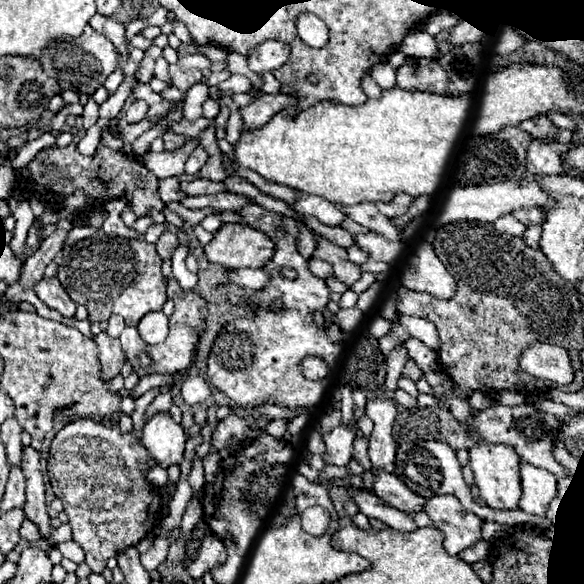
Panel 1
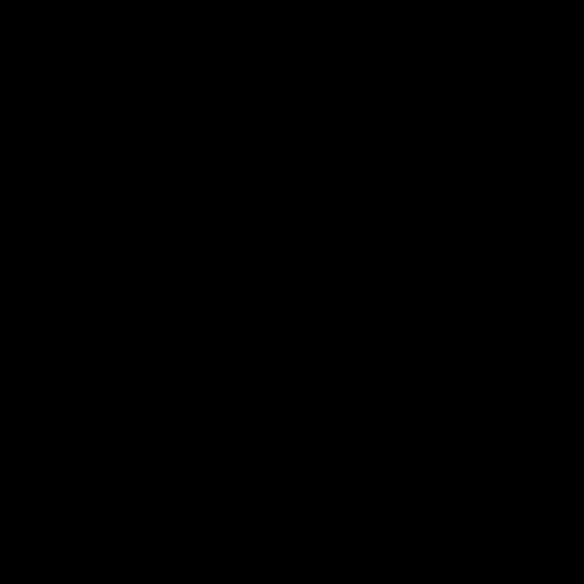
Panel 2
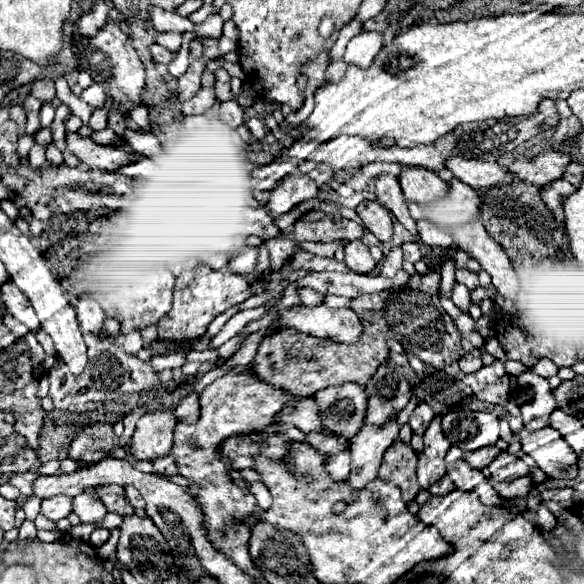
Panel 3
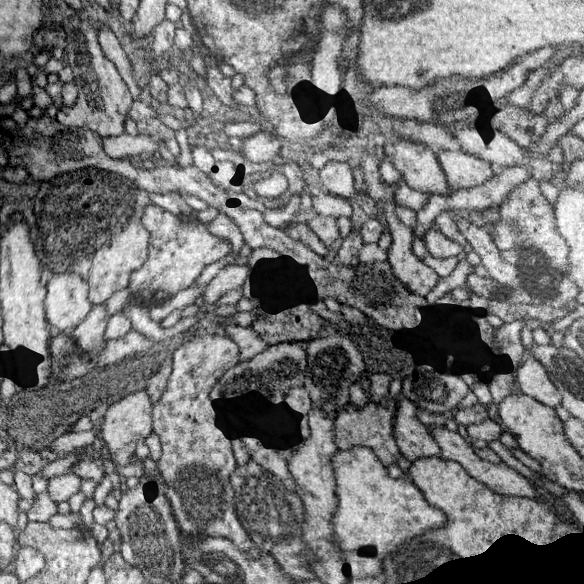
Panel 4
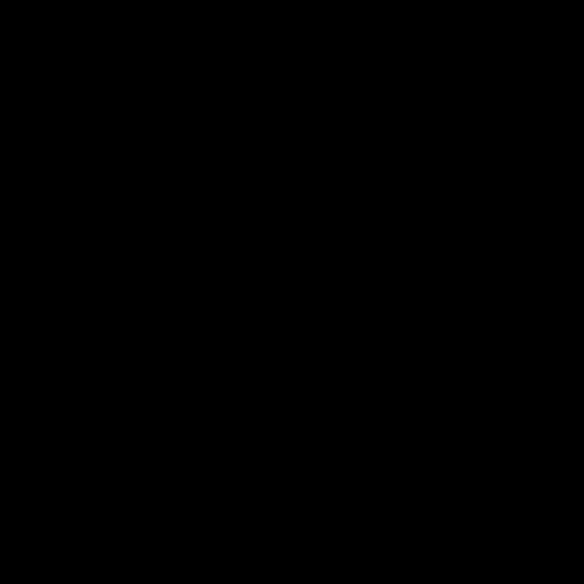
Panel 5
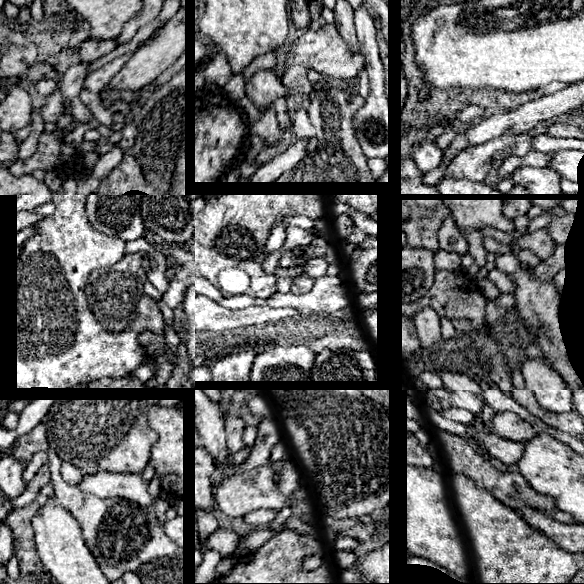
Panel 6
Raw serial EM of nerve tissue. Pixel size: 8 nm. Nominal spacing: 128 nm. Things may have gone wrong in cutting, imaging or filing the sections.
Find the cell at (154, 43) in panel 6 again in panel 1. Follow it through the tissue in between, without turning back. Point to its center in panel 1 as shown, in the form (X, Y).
(164, 441)

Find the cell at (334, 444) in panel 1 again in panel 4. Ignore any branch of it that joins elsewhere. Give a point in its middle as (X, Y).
(312, 469)

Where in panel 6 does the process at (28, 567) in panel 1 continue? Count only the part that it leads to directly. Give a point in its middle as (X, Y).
(98, 79)

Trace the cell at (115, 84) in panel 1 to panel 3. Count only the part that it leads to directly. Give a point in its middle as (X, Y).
(94, 97)

